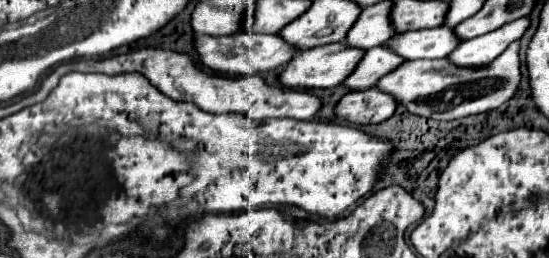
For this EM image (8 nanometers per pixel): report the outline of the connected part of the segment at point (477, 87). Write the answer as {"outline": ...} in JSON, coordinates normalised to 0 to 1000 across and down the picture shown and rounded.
{"outline":[[[934,163],[913,217],[876,264],[840,264],[811,233],[741,233],[734,256],[705,287],[687,341],[719,372],[745,434],[789,465],[832,465],[858,442],[905,426],[931,388],[949,318],[945,163]]]}

